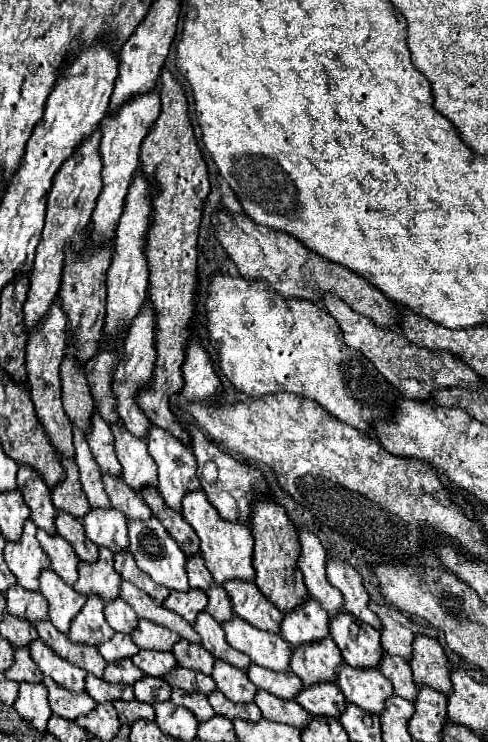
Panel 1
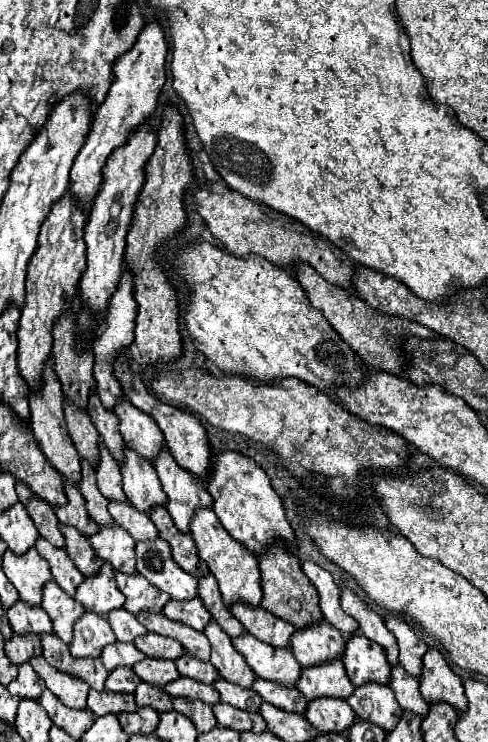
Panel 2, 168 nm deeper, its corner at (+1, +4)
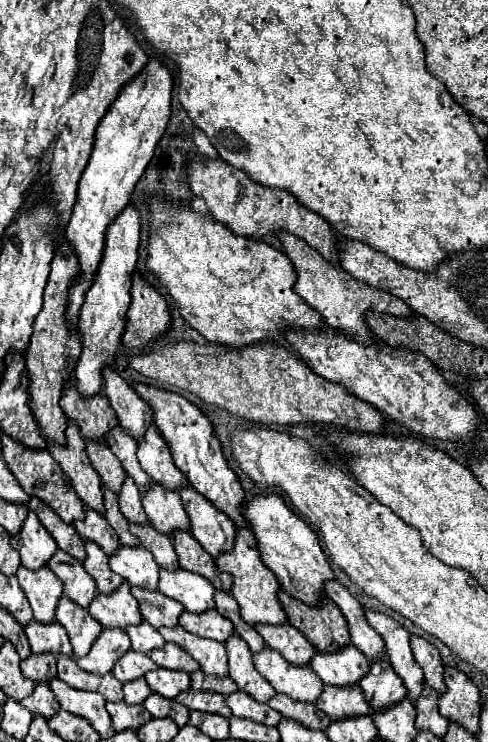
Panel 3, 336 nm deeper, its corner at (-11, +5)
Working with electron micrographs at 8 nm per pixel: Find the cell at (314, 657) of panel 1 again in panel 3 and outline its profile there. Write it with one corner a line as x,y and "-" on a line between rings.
324,685
322,695
316,699
316,707
324,711
330,719
342,719
348,715
368,715
370,705
364,691
358,685

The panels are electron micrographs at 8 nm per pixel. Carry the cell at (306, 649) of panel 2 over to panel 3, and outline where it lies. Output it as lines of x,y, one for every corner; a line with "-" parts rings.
352,643
340,647
334,653
316,653
310,659
314,673
328,685
354,685
368,673
370,661

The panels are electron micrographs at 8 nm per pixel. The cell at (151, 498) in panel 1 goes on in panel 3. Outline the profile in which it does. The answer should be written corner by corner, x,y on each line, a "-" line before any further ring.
176,531
172,535
174,539
174,549
178,553
178,563
182,569
188,569
192,573
198,573
202,577
206,577
208,581
212,581
212,585
220,591
230,591
232,587
232,577
228,573
222,573
212,555
206,553
200,543
188,533
188,531

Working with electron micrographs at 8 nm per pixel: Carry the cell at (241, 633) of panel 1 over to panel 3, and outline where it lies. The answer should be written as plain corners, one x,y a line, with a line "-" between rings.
270,647
254,653
254,665
278,693
286,693
296,701
316,701
320,695
320,687
324,685
308,665
298,667
294,663
288,663

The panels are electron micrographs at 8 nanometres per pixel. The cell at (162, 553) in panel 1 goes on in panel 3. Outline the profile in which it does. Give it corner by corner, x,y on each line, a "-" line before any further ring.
160,569
160,583
158,589
180,601
184,605
186,611
192,613
202,613
206,609
214,607
214,587
208,579
204,579
202,575
196,575
192,571
184,571
184,569

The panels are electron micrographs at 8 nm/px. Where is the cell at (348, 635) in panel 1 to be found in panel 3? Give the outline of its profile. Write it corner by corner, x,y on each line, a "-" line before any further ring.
388,659
372,661
368,675
364,675
358,685
362,687
364,695
368,695
368,703
372,709
390,707
406,697
406,687

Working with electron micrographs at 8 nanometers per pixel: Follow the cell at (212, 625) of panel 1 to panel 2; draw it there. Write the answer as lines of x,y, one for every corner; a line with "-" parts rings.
212,620
208,624
208,628
204,630
204,634
208,636
208,640
212,644
212,658
210,658
210,662
220,672
220,676
224,680
232,682
232,684
242,686
242,688
252,688
256,676
248,668
244,656
240,656
232,648
232,640
226,636
226,632

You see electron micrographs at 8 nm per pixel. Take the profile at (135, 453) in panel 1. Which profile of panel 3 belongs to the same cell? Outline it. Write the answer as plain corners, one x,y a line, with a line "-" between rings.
152,481
148,491
142,493
142,505
148,515
148,521
166,535
172,535
176,529
190,529
190,521
182,507
178,491
170,491
164,485

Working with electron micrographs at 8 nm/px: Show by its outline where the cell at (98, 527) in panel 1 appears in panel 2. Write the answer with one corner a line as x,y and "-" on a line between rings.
100,528
98,534
90,538
92,548
96,550
96,556
104,562
112,564
116,572
124,574
136,574
136,554
134,554
134,540
124,532
124,528

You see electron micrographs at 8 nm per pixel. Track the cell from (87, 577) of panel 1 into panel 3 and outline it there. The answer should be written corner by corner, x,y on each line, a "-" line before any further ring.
122,581
122,585
110,595
100,593
90,603
88,611
104,627
122,627
124,629
128,625
136,625
136,623
142,621
138,603
132,597
130,585
126,581

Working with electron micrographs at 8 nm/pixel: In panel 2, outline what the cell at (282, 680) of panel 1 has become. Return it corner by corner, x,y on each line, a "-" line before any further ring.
262,678
256,680
252,690
256,694
260,694
264,702
268,702
280,710
286,710
286,712
304,714
304,708
308,706
308,700
296,688
282,688
278,684
272,684
272,682
262,680

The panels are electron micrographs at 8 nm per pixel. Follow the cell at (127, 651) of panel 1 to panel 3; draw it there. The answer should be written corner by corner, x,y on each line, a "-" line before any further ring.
126,651
126,655
122,655
112,673
122,681
122,683
128,683
128,681
134,681
138,677
144,677
148,671
156,669
158,665
150,659
148,653
136,653
136,651

